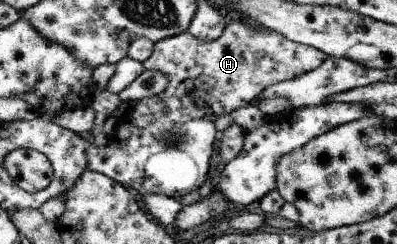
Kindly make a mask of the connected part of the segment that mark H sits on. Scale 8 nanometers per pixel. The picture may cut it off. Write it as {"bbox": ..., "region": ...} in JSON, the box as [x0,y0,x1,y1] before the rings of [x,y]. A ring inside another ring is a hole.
{"bbox":[85,17,327,198],"region":[[[234,17],[227,21],[223,33],[216,40],[200,40],[192,36],[188,30],[162,39],[155,44],[153,55],[143,65],[146,70],[160,71],[169,78],[169,91],[163,94],[169,97],[169,104],[162,105],[158,97],[145,98],[139,102],[139,108],[131,112],[126,111],[127,116],[108,137],[105,146],[88,145],[85,150],[87,169],[106,175],[139,197],[161,194],[179,198],[192,191],[205,191],[208,185],[210,158],[216,141],[216,119],[255,103],[261,98],[264,89],[270,85],[292,80],[317,69],[327,57],[318,49],[292,42],[276,31],[262,26],[251,26]],[[185,94],[192,99],[186,107],[181,104],[181,98]]]}

